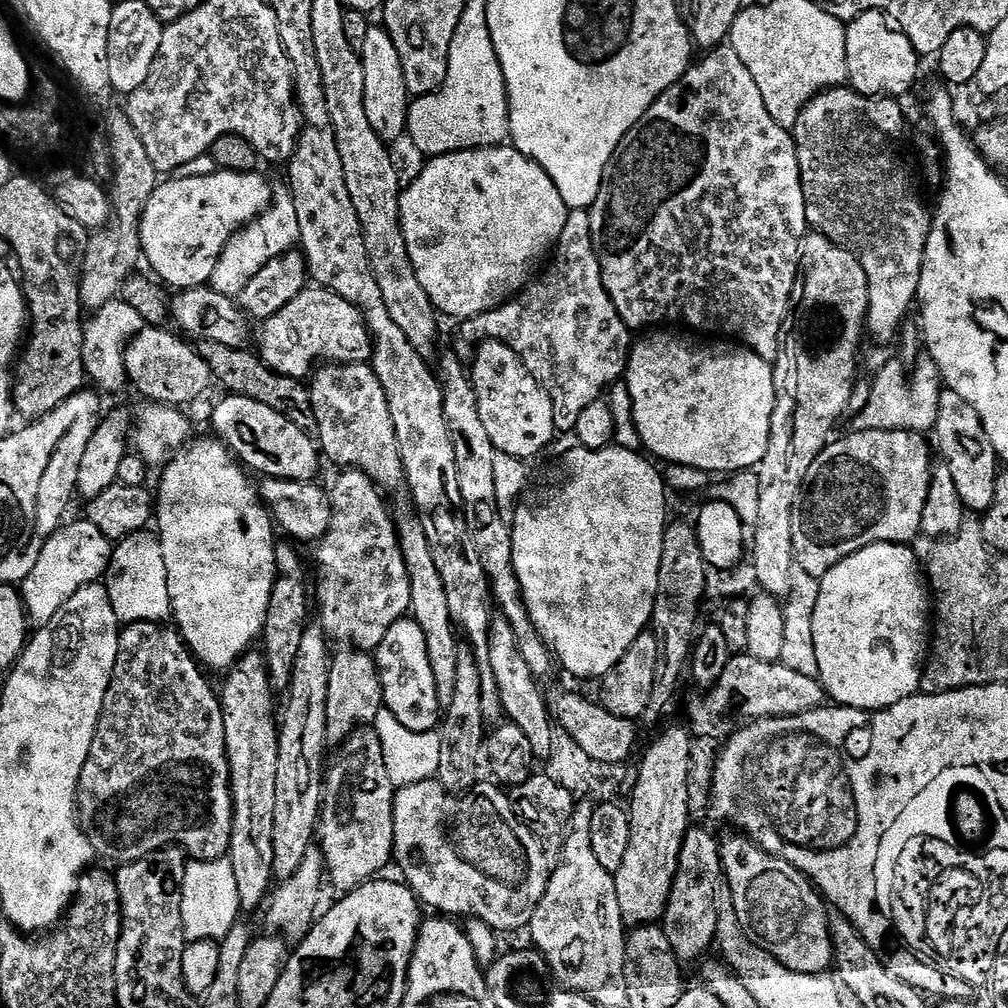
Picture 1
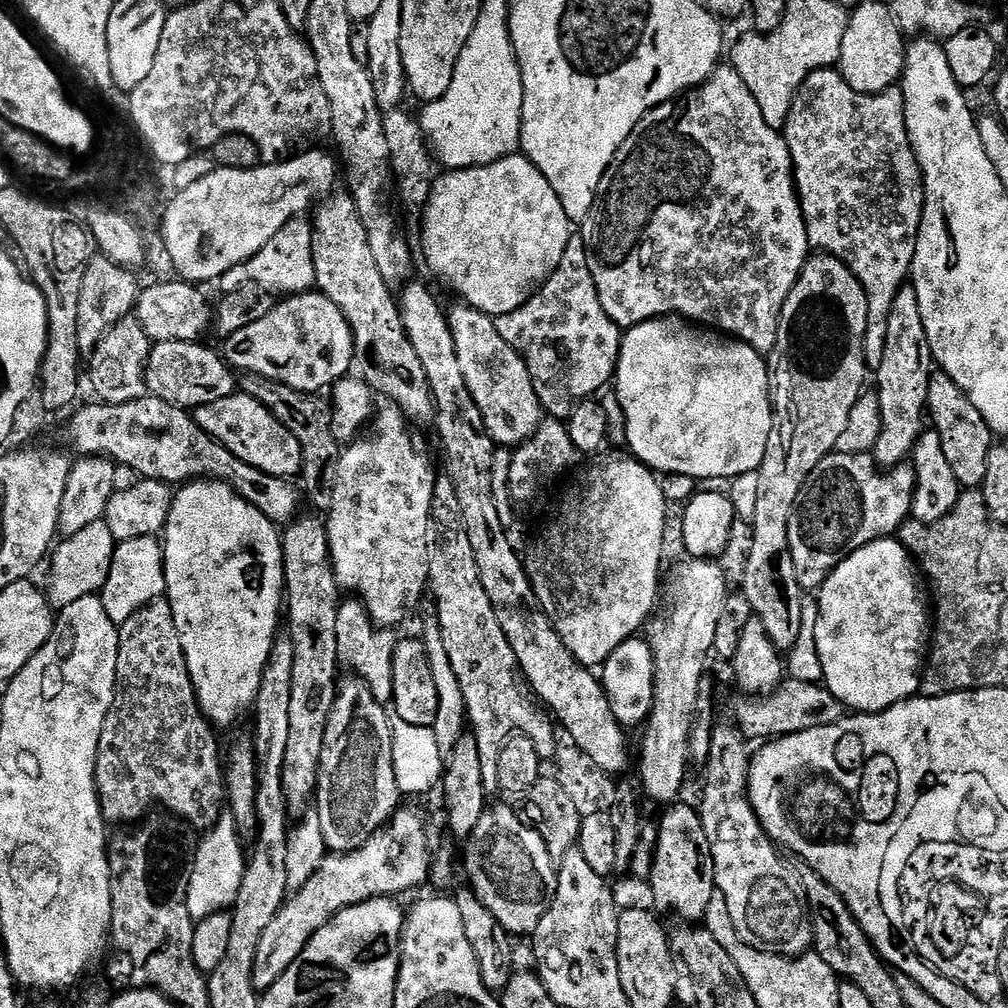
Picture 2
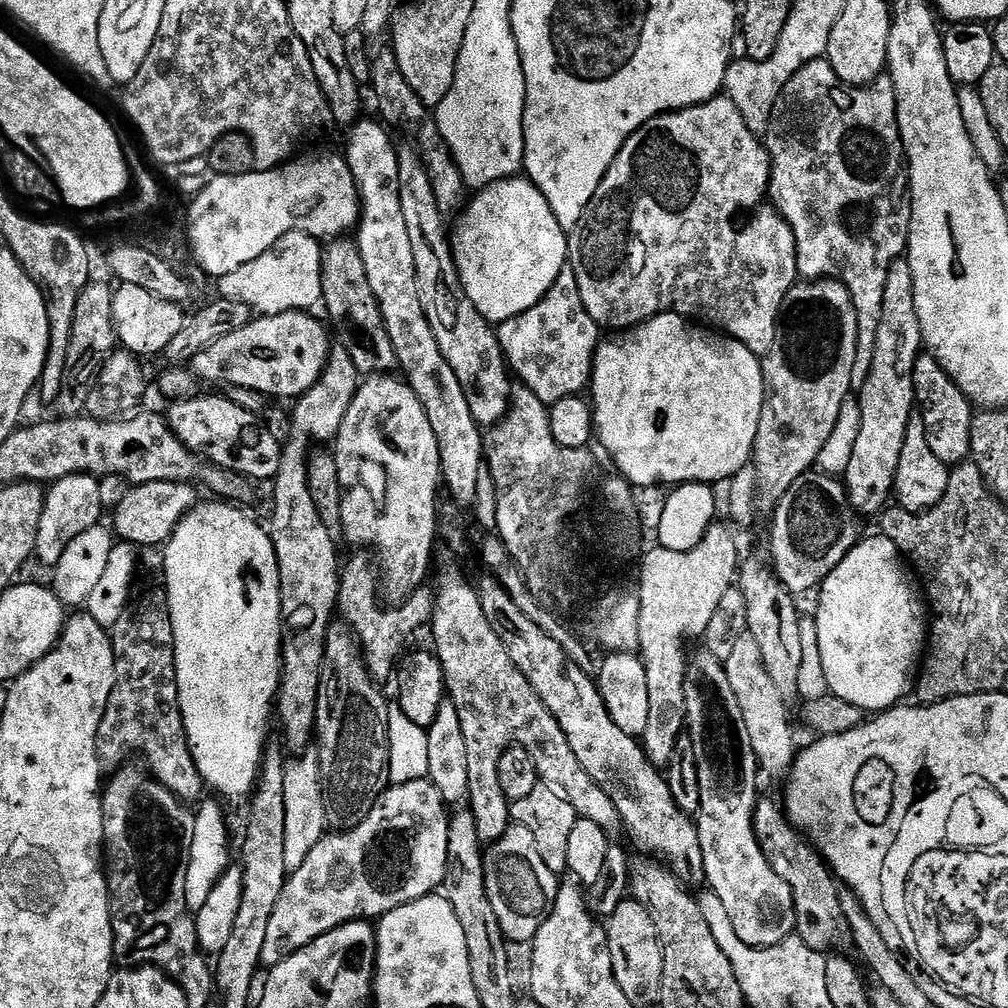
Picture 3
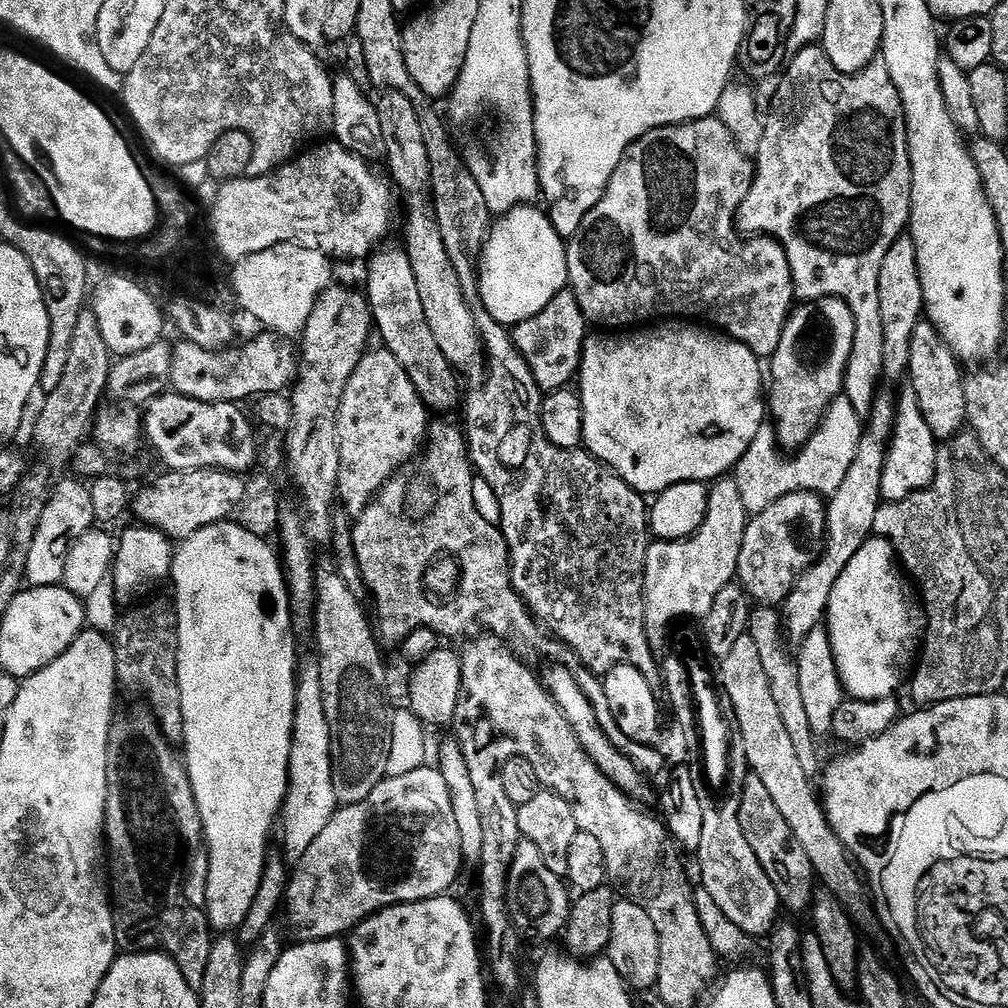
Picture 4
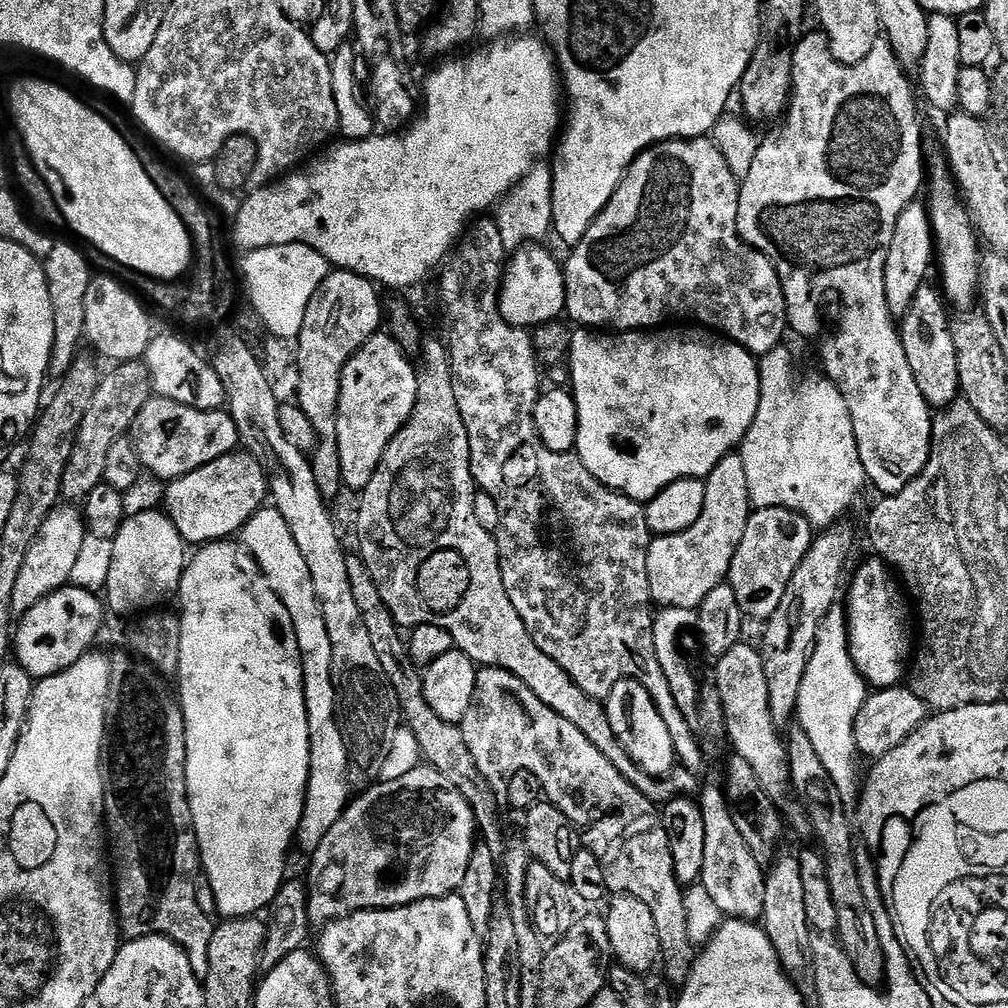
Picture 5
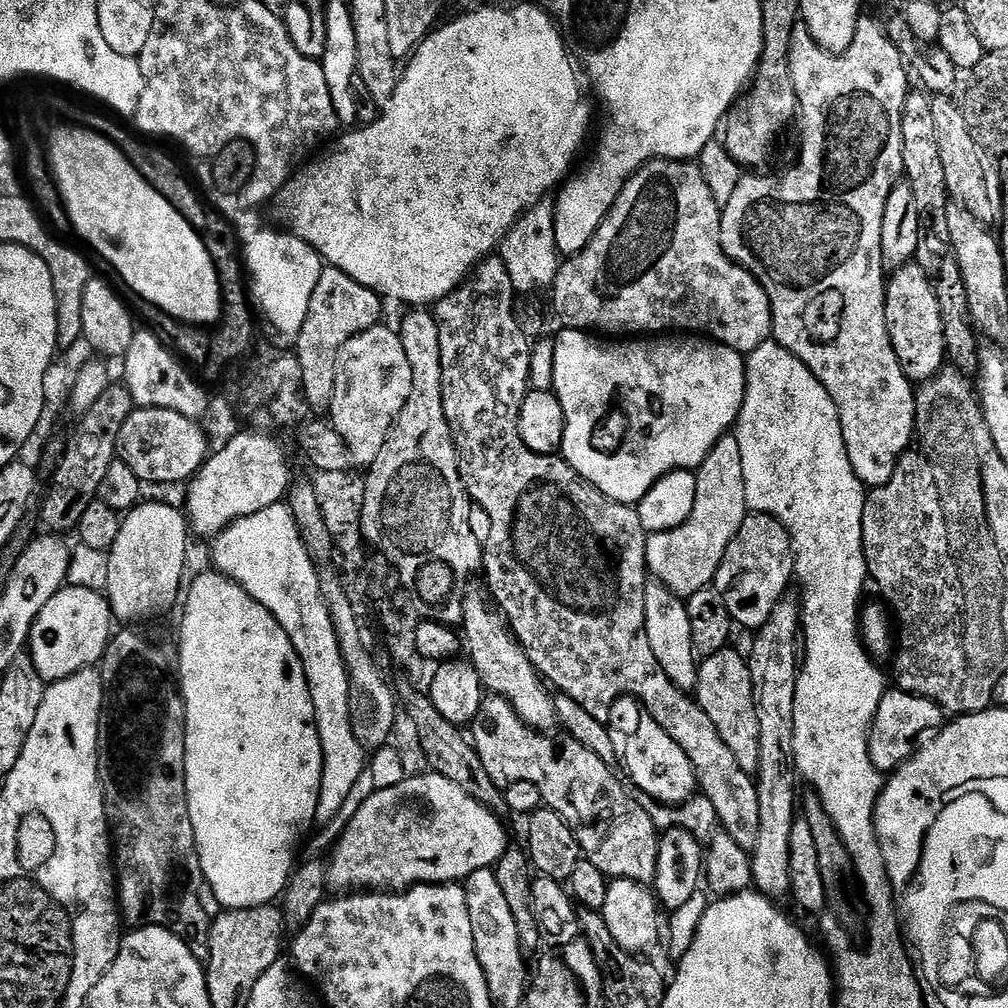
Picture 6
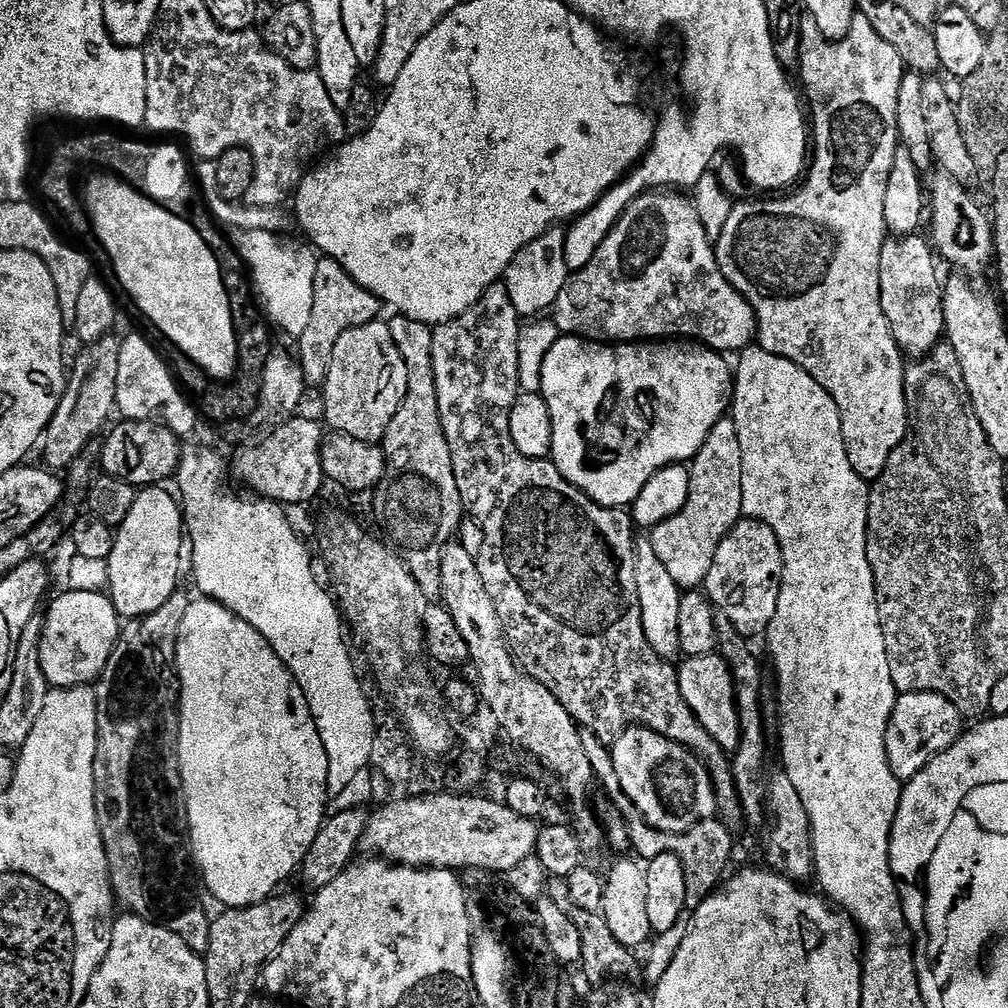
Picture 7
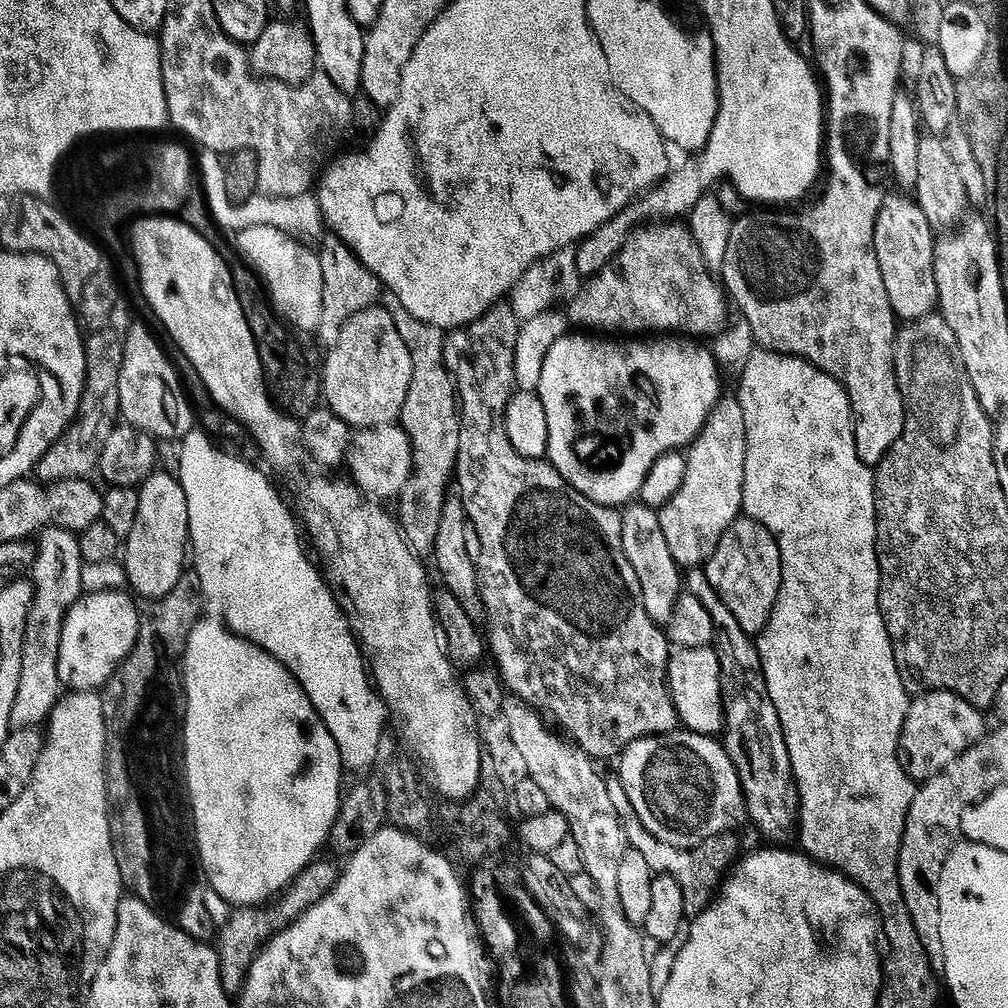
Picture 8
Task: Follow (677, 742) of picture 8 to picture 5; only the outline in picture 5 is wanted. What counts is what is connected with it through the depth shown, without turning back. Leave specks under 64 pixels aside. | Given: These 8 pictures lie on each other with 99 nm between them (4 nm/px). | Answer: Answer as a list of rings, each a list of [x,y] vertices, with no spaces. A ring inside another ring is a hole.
[[[620,678],[608,690],[608,700],[603,701],[603,706],[620,747],[624,748],[636,766],[646,774],[666,777],[677,763],[676,747],[670,738],[670,730],[666,730],[666,722],[662,722],[662,714],[658,714],[658,706],[654,706],[654,700],[650,698],[646,686],[631,678]]]

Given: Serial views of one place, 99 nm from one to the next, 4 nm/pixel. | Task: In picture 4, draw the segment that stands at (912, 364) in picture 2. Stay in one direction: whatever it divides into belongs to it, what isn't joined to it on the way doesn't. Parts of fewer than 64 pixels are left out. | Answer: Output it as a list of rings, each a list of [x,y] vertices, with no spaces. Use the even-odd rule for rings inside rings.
[[[911,235],[899,236],[882,261],[882,270],[878,274],[878,306],[882,310],[884,376],[903,377],[910,366],[910,342],[914,338],[914,330],[922,323],[925,315],[918,254]],[[884,394],[877,395],[872,401],[866,416],[866,427],[860,437],[860,445],[854,454],[854,462],[842,486],[827,501],[828,530],[826,543],[812,567],[807,568],[797,579],[792,592],[782,605],[782,623],[789,641],[803,642],[810,630],[821,627],[825,623],[828,610],[828,599],[834,590],[834,582],[846,570],[846,562],[858,554],[860,547],[873,535],[874,514],[878,514],[882,503],[882,470],[888,457],[888,445],[892,431],[896,428],[897,401]]]

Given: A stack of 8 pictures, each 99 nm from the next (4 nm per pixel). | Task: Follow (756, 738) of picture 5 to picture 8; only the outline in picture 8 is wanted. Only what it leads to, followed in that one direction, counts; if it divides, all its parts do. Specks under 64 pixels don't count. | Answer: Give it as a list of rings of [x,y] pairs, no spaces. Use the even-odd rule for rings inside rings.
[[[715,647],[682,648],[669,659],[666,669],[668,695],[672,697],[672,705],[676,708],[679,723],[689,732],[700,736],[719,737],[724,731],[724,703],[720,694],[720,657]]]

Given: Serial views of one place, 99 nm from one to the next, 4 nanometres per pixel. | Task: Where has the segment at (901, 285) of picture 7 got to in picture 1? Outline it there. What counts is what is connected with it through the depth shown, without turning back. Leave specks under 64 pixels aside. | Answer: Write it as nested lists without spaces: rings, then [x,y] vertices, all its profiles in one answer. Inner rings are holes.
[[[944,390],[941,394],[941,401],[938,405],[938,418],[937,424],[934,429],[934,436],[936,436],[936,444],[935,447],[938,449],[940,447],[940,452],[942,455],[943,463],[948,464],[950,466],[950,474],[954,477],[954,483],[956,485],[956,489],[958,490],[958,495],[962,497],[962,502],[964,503],[965,509],[969,513],[977,512],[977,514],[983,514],[988,511],[988,507],[994,502],[994,490],[996,489],[996,477],[998,475],[998,467],[996,468],[996,464],[998,465],[998,457],[996,455],[996,451],[994,450],[994,446],[990,442],[990,437],[986,435],[986,426],[982,426],[982,418],[978,418],[978,410],[974,410],[974,406],[970,406],[970,402],[966,402],[966,398],[962,398],[959,394],[954,394],[953,392],[949,392]]]

